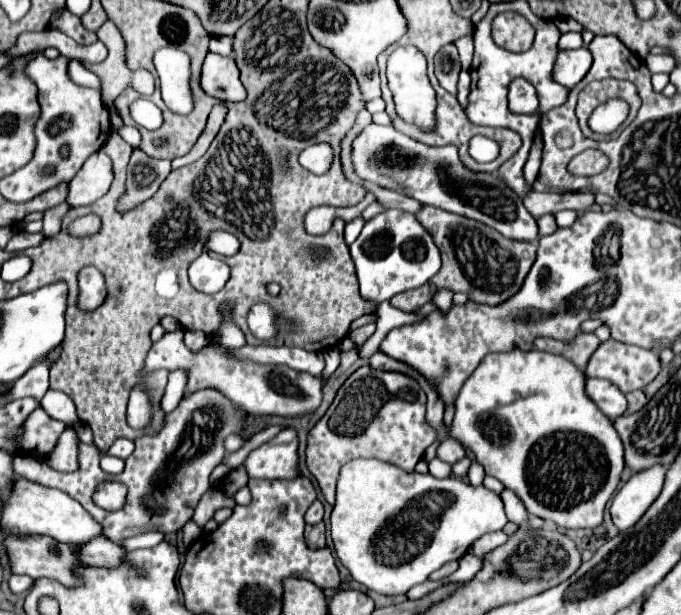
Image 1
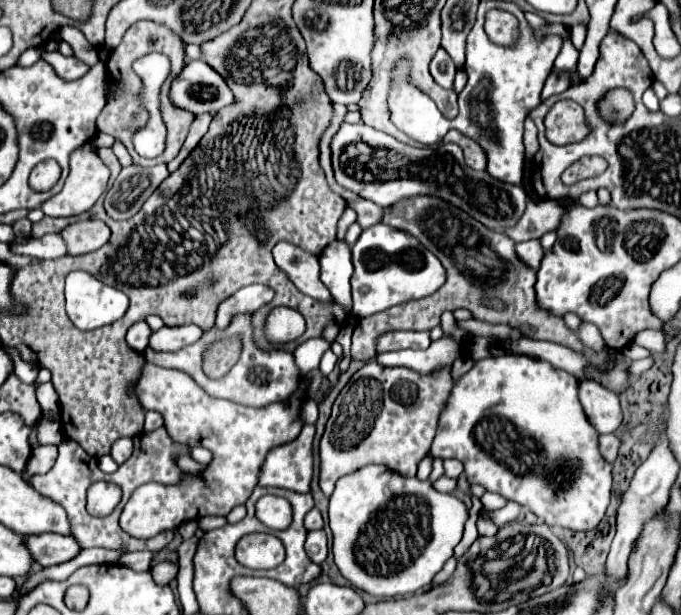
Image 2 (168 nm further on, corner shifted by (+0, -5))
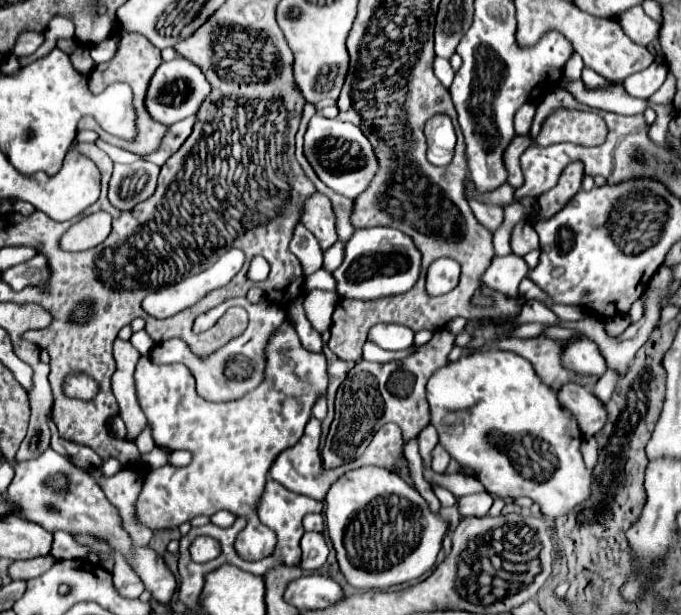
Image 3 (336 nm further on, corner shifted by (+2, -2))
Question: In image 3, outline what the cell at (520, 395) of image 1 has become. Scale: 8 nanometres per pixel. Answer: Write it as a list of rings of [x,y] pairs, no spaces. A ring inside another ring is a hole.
[[[489,350],[489,352],[471,354],[471,356],[461,356],[457,362],[449,362],[445,368],[437,370],[431,376],[431,380],[427,384],[427,400],[431,406],[431,424],[435,426],[435,430],[439,434],[439,444],[449,452],[451,458],[455,458],[459,462],[461,468],[473,470],[475,478],[485,486],[485,490],[489,494],[499,496],[499,498],[527,496],[535,504],[539,504],[541,512],[549,518],[561,518],[561,514],[569,514],[569,510],[575,510],[581,502],[585,502],[585,498],[589,498],[591,484],[593,484],[593,470],[589,470],[581,458],[581,442],[583,442],[581,428],[577,426],[577,420],[569,414],[569,410],[565,410],[565,406],[561,406],[561,402],[557,398],[557,390],[543,386],[543,382],[537,378],[529,360],[521,358],[519,354],[507,352],[507,350]]]

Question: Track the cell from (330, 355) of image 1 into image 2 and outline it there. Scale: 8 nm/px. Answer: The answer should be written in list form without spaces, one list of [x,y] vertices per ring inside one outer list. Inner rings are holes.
[[[327,349],[327,351],[323,353],[323,357],[321,357],[319,371],[321,371],[323,375],[329,375],[329,373],[335,369],[335,365],[337,365],[337,355],[335,355],[331,349]]]

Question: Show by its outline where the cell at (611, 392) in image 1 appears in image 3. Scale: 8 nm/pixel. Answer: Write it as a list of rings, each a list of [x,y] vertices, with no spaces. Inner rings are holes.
[[[575,382],[565,384],[559,390],[559,400],[575,414],[579,428],[585,436],[597,434],[601,426],[605,426],[605,418],[609,416],[609,412],[605,410],[605,404],[587,386]]]

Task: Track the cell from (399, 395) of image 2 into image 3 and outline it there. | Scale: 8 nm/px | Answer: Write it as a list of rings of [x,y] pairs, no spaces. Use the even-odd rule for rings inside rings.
[[[439,330],[425,346],[419,346],[415,354],[407,356],[401,362],[375,364],[359,360],[353,370],[349,370],[345,382],[337,390],[335,418],[321,452],[323,466],[327,470],[333,470],[347,464],[349,460],[359,458],[373,434],[387,422],[395,422],[401,428],[405,444],[417,438],[419,432],[431,424],[425,386],[439,368],[447,366],[447,356],[453,348],[453,342],[455,336],[449,330]]]

